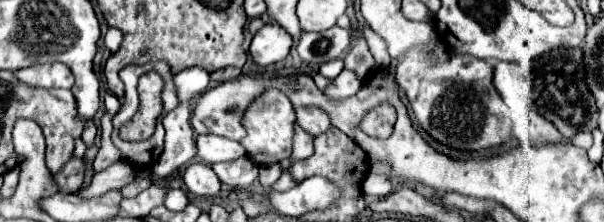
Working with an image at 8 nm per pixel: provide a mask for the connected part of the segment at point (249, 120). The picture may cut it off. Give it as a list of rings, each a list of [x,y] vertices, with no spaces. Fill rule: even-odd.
[[[266,90],[258,100],[252,102],[252,106],[244,114],[244,128],[248,130],[248,136],[242,142],[242,146],[248,150],[250,158],[256,164],[270,164],[280,162],[284,158],[290,158],[292,154],[292,136],[294,136],[294,122],[296,112],[292,102],[280,92],[280,90]]]

